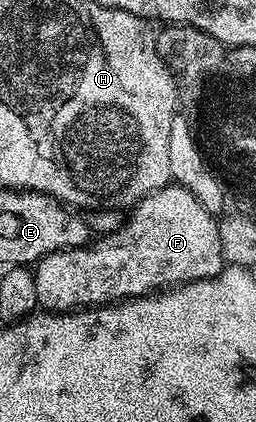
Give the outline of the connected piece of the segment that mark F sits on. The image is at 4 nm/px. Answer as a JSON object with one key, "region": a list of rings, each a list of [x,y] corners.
{"region":[[[176,183],[165,185],[133,206],[122,229],[94,240],[80,249],[60,249],[38,261],[33,269],[35,291],[42,310],[51,313],[71,313],[86,307],[112,305],[131,297],[146,297],[148,293],[164,291],[189,281],[202,281],[220,273],[226,264],[220,251],[218,218],[209,213],[195,195]]]}

